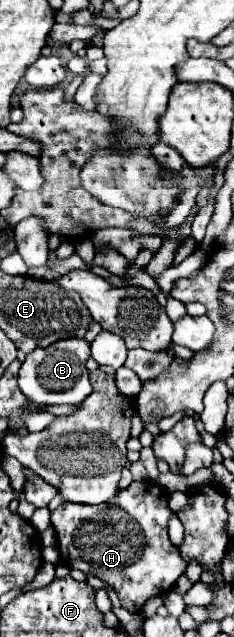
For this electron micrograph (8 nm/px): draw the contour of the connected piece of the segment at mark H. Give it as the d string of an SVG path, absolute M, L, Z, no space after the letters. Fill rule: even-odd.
M150 480L132 482L126 490L120 490L110 500L110 504L116 508L122 508L128 514L128 520L124 522L88 522L88 518L92 520L94 516L98 520L98 506L86 506L86 504L64 502L60 508L56 508L52 512L52 528L56 530L56 548L60 550L62 562L66 566L82 570L84 574L92 574L108 582L110 586L114 586L122 608L126 608L130 614L138 614L148 598L158 596L158 594L164 596L176 584L176 580L186 572L188 564L180 560L178 548L168 538L168 518L172 510L168 508L168 494L160 486L156 486Z

